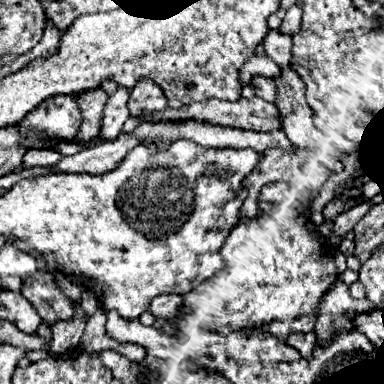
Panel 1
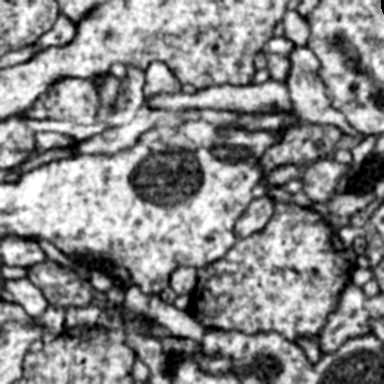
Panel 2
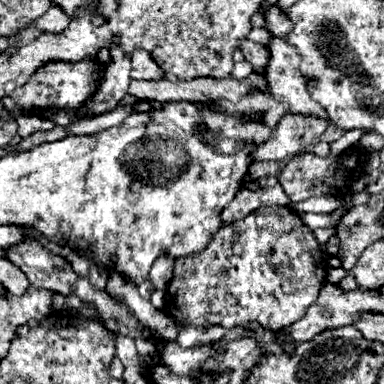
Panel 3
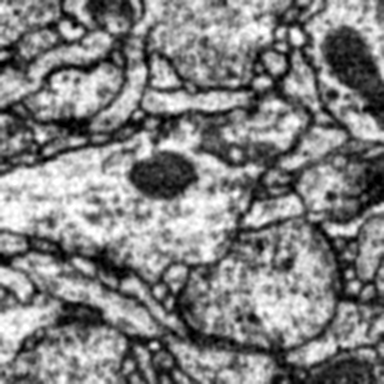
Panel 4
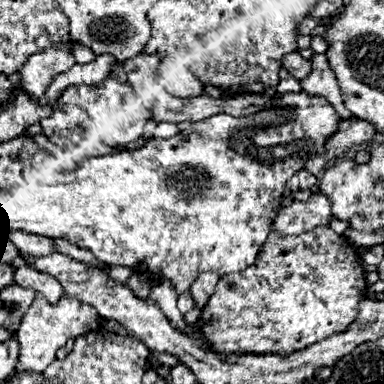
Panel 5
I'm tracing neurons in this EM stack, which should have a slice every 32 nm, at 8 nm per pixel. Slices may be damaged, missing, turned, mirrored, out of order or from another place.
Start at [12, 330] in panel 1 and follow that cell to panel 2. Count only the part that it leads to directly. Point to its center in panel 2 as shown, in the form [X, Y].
[0, 311]

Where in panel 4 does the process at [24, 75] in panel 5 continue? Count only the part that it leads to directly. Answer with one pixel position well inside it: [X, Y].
[31, 45]

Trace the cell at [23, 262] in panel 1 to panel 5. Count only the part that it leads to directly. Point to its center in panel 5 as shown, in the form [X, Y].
[34, 245]

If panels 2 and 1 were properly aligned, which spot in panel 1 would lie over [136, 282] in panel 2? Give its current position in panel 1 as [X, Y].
[118, 304]

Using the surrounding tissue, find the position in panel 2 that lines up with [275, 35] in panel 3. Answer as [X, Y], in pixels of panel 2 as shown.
[292, 43]

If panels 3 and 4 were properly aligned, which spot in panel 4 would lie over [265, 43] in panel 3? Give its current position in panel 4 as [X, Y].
[288, 56]

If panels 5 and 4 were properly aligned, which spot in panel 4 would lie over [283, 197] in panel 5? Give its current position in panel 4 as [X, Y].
[256, 192]

